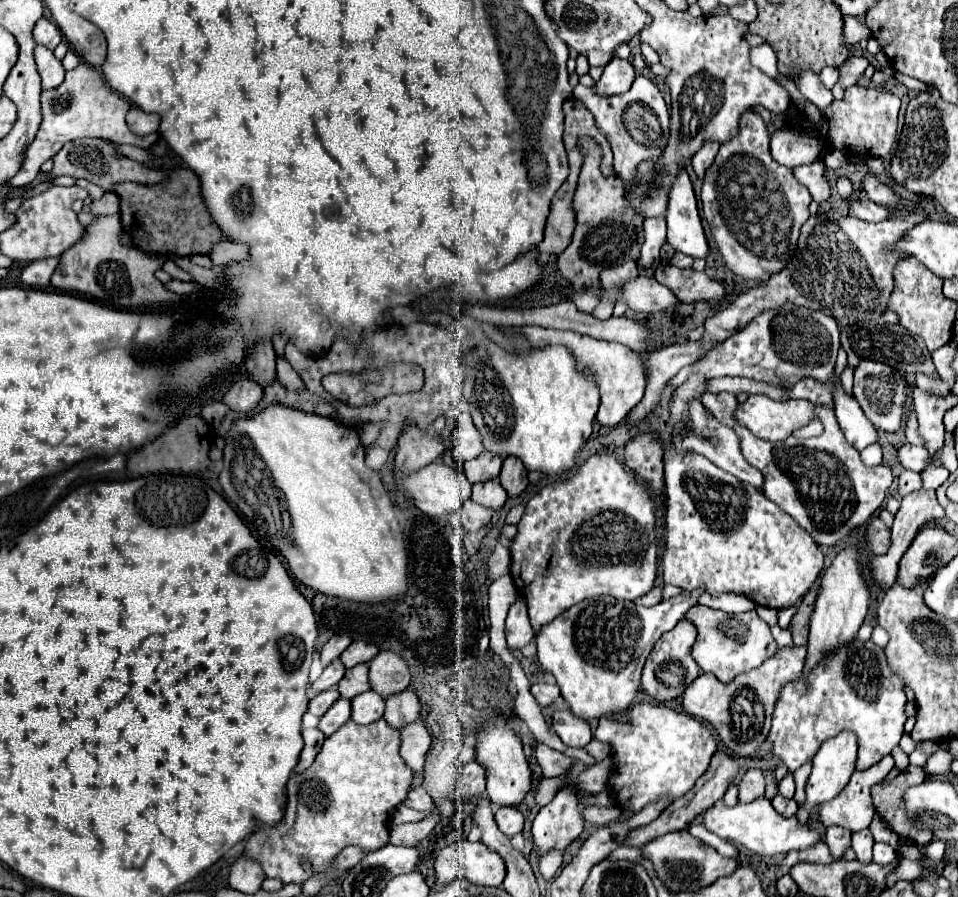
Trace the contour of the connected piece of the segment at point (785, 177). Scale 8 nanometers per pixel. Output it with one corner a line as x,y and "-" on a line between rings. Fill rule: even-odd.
751,111
743,113
739,135
721,145
715,163
707,169
701,201
725,265
753,281
763,281
787,265
797,249
799,229
811,215
809,191
795,181
791,169
773,161
767,129
761,117

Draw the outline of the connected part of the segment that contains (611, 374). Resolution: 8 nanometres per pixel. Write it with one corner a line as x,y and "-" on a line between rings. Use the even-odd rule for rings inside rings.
523,327
521,329
533,345
565,345
573,351
573,355
581,361
583,367
589,367
591,371
597,373
597,383
601,389
601,405
597,411
595,421
601,427
617,427
627,413
643,399
645,393
645,375
643,375
643,365
641,365
641,355
633,353
631,349
625,349
623,345
617,343
605,343
597,341
573,331
553,331
553,329
541,329
541,327
-
533,335
539,335
539,339
533,339

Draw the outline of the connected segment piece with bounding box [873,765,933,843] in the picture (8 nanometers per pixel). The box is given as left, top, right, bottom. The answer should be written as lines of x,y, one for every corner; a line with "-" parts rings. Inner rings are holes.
909,765
907,771
897,775
891,783
879,783
877,787
873,787
873,803
875,803
875,811
889,823
889,827
891,823
895,823
895,829
899,835
909,835
913,837
913,841
927,843
931,841
933,835
929,831
919,831
913,827
903,801
905,789
913,785
921,785
925,779
927,779
927,773
923,767

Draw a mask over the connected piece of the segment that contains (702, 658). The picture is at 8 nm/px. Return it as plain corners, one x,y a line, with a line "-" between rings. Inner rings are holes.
697,604
689,609
685,617
697,627
697,641
693,645
693,657
697,665
701,671
713,673
719,681
731,681
737,673
753,669
777,653
777,643
769,625
755,611
729,615

